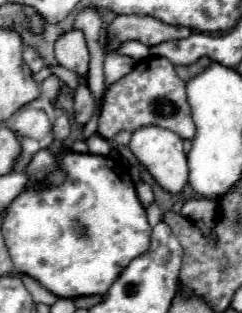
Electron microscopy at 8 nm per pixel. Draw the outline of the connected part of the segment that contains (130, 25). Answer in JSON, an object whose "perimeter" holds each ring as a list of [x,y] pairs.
{"perimeter":[[[115,16],[115,20],[107,24],[107,50],[117,50],[127,40],[139,40],[151,46],[187,38],[189,34],[189,28],[169,26],[151,16]]]}

